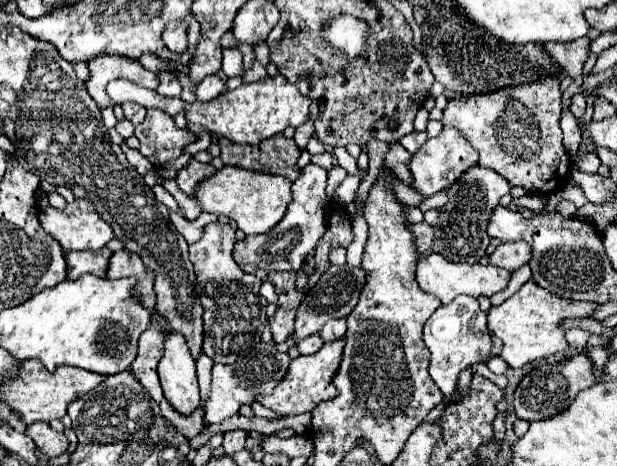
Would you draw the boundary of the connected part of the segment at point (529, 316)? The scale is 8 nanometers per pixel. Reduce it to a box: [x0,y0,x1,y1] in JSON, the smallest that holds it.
[488,279,596,368]

